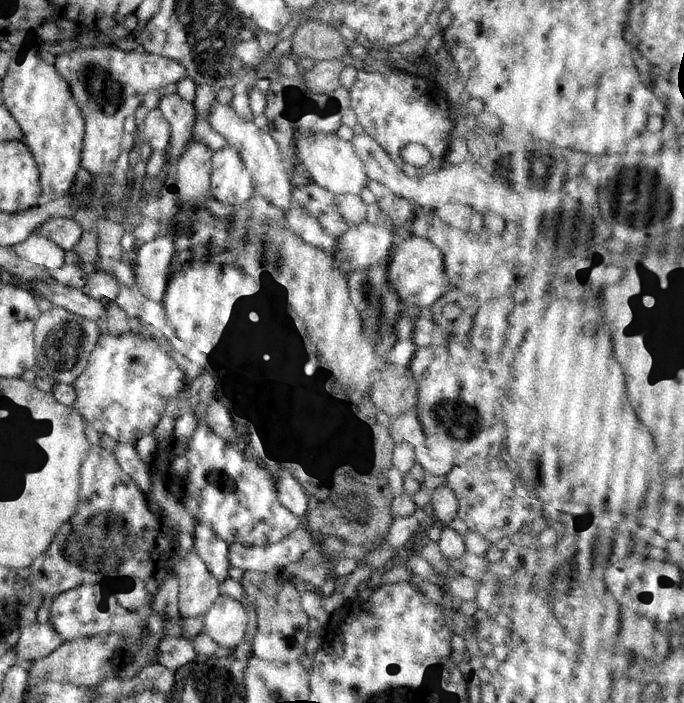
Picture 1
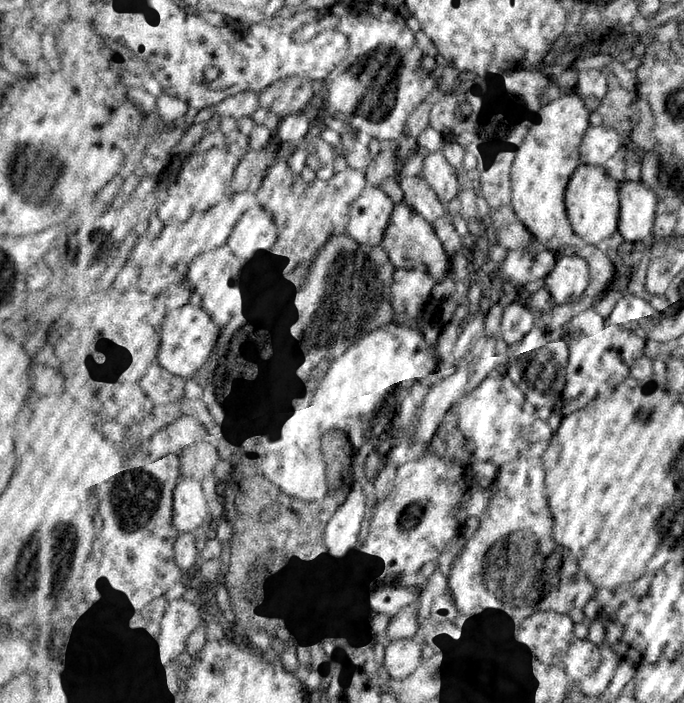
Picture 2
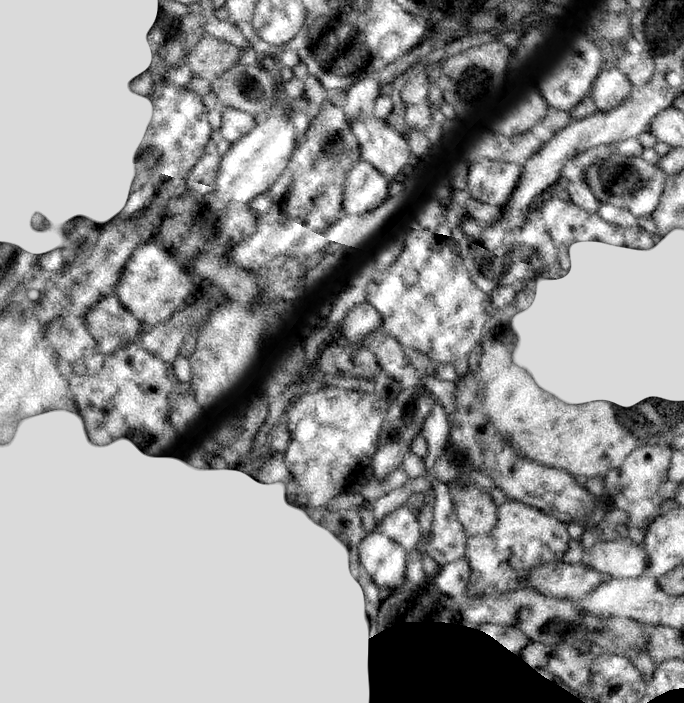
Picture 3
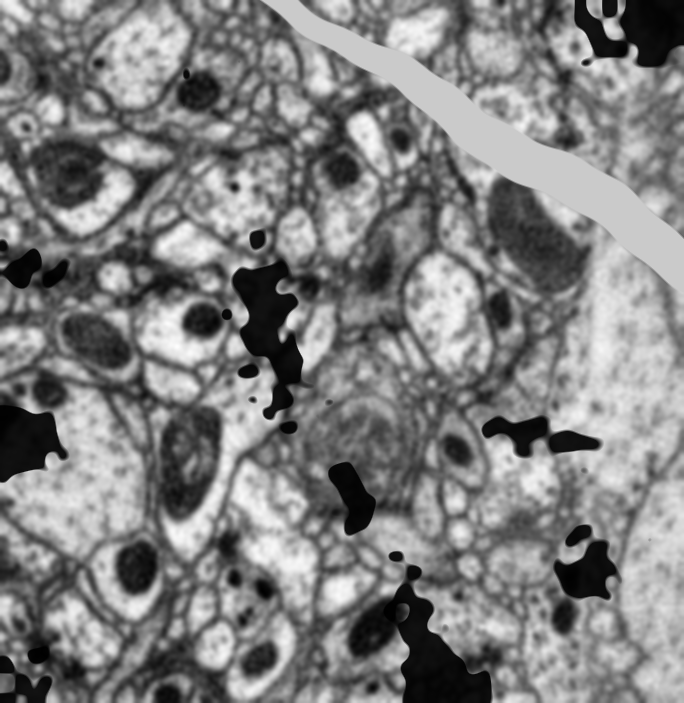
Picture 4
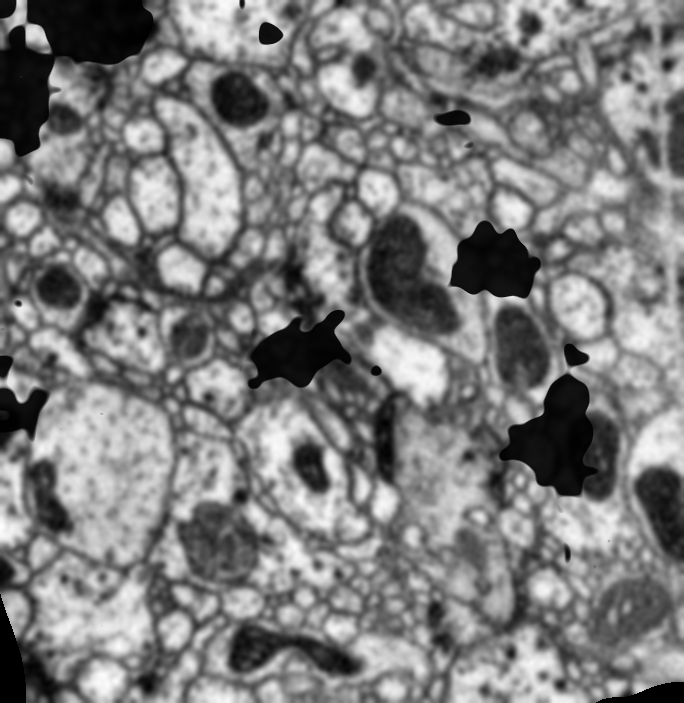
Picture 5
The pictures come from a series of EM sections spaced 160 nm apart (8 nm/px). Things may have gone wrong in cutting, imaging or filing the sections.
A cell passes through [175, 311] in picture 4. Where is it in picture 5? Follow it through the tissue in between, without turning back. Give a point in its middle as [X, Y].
[353, 225]

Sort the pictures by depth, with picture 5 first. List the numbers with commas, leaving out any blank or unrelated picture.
5, 2, 1, 3, 4

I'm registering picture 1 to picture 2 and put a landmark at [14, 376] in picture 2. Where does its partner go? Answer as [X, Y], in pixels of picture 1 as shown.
[601, 298]

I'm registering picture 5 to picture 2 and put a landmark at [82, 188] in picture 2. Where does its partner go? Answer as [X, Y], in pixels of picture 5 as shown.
[663, 143]

